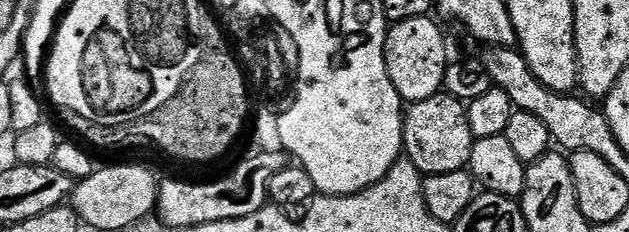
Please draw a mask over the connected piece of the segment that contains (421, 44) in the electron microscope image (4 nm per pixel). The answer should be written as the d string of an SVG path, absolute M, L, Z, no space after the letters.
M435 18L411 19L389 26L384 56L386 57L386 73L390 73L390 81L405 104L426 101L426 97L441 94L445 86L444 78L450 64L448 47L444 44L444 35L435 23Z

